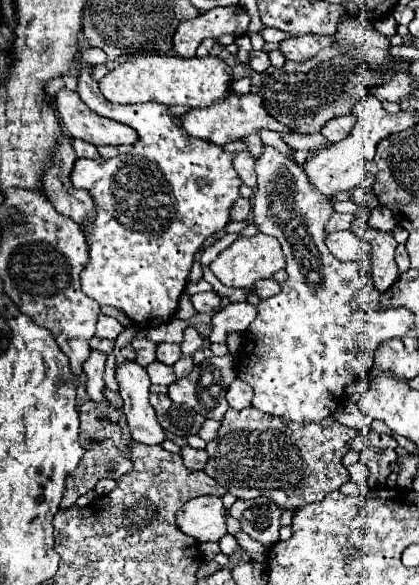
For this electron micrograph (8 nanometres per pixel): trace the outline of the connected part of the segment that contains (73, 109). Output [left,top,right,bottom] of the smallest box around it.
[56,89,136,145]

